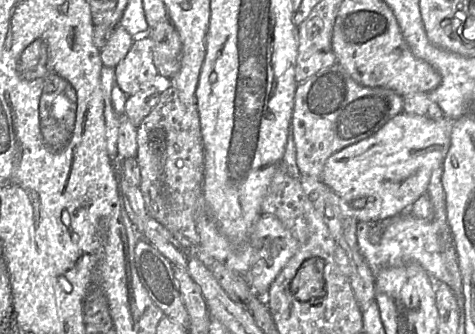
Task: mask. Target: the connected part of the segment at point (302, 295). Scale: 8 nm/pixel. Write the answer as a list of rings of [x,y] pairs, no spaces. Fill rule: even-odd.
[[[319,257],[308,258],[302,263],[291,284],[291,291],[297,299],[308,301],[320,294],[325,286],[324,266]]]

